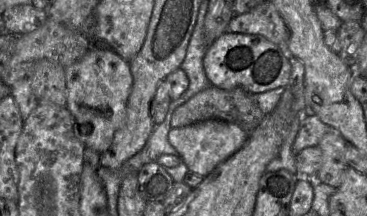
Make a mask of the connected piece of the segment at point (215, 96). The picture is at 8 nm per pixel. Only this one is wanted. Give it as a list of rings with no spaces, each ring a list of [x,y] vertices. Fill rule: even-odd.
[[[210,86],[191,97],[187,102],[179,106],[171,118],[172,128],[186,127],[206,120],[221,120],[239,126],[250,135],[262,122],[266,114],[258,106],[254,94],[237,87],[232,90],[223,90]]]

